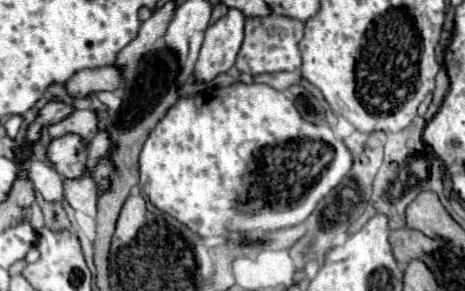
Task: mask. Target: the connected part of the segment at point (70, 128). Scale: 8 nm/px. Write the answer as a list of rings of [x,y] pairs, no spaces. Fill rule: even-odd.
[[[84,109],[84,111],[74,111],[68,119],[48,127],[50,135],[54,137],[64,137],[64,133],[76,133],[84,145],[88,147],[98,133],[98,113],[94,109]]]

